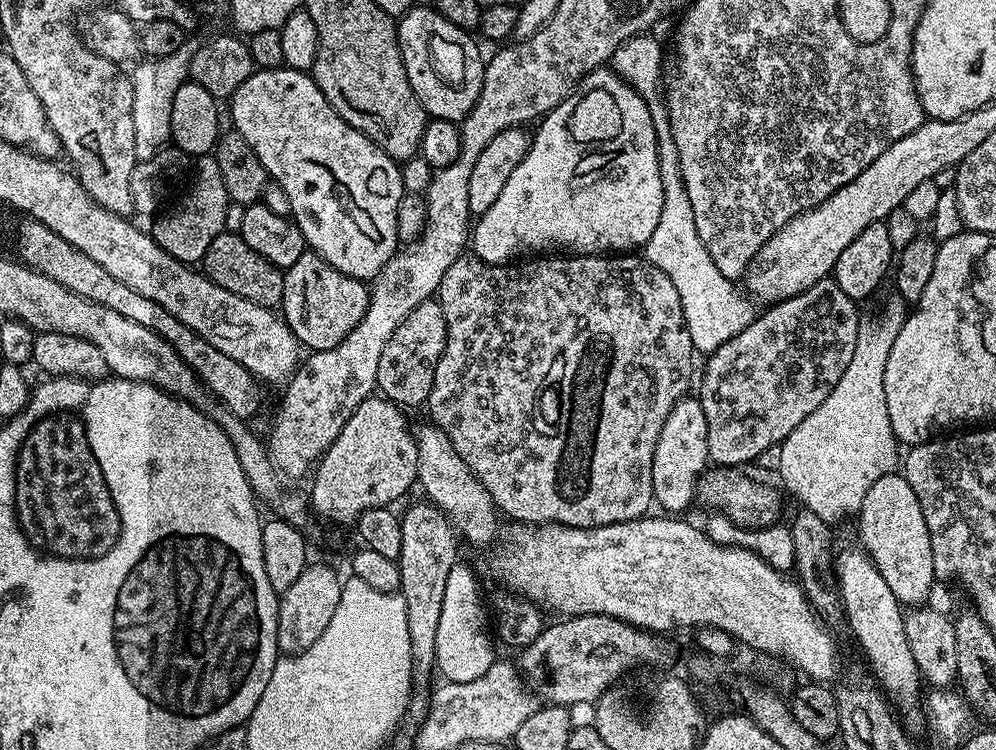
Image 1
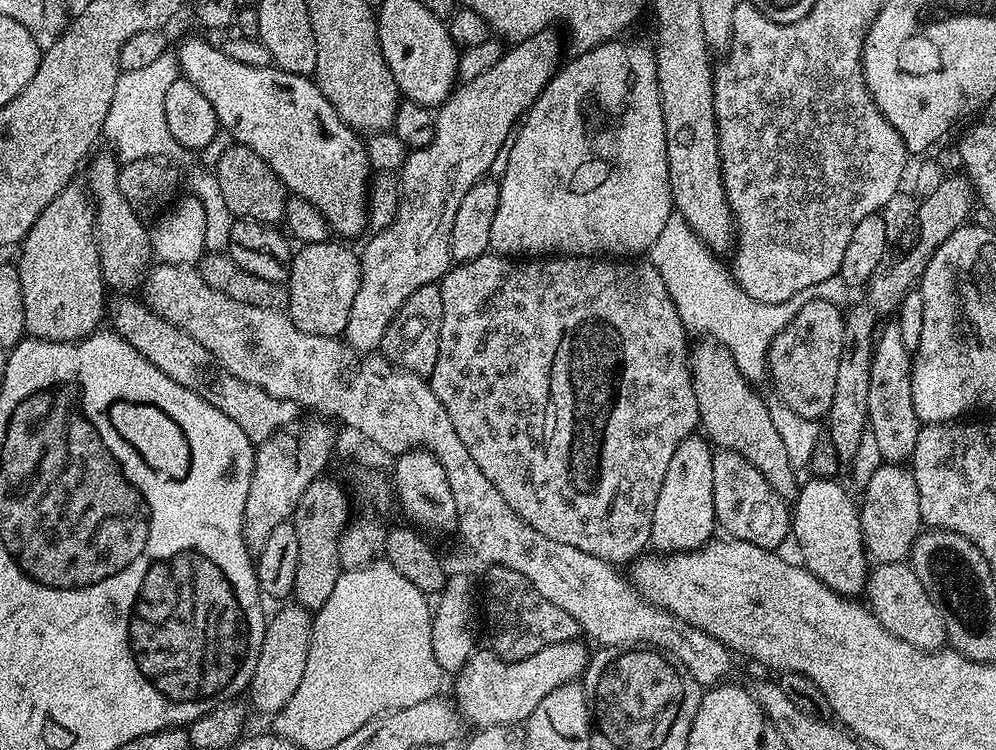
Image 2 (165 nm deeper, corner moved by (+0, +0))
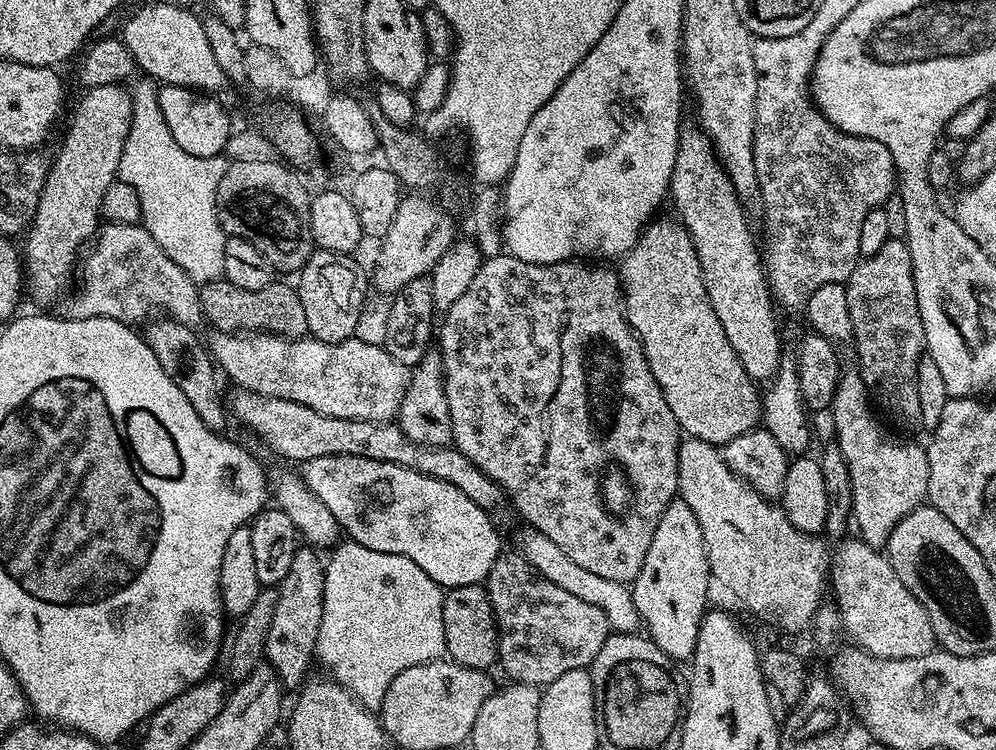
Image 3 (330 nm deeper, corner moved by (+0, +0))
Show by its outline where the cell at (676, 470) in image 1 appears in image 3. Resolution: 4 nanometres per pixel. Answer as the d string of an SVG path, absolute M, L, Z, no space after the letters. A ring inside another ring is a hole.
M674 499L666 506L662 522L658 522L658 530L654 530L650 550L646 550L646 562L642 562L642 570L631 585L634 606L640 614L643 627L645 629L648 627L647 635L671 660L691 661L698 642L700 621L703 620L709 607L708 584L710 585L711 580L712 571L706 558L706 546L702 542L702 526L698 526L694 510L690 510L684 499Z

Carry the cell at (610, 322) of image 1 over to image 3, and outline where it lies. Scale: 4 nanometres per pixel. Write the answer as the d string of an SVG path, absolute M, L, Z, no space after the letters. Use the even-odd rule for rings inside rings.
M511 254L487 257L481 263L478 274L474 274L474 282L470 282L470 287L460 295L458 302L443 313L444 325L438 328L438 351L444 363L444 389L446 402L450 402L452 444L456 449L466 454L466 458L470 458L482 474L489 476L504 491L510 504L512 500L516 507L517 514L525 520L525 525L546 534L546 538L550 538L554 546L559 546L577 566L601 578L610 578L610 582L631 585L642 570L642 562L646 562L646 550L650 550L654 530L658 530L658 522L662 522L666 506L677 499L680 479L676 471L682 433L680 423L670 411L670 405L646 362L640 339L624 315L624 294L619 275L608 268L611 267L600 262L563 260L557 264L535 264L522 262ZM611 464L622 469L632 486L631 505L621 516L609 512L604 507L604 497L600 495L601 479Z

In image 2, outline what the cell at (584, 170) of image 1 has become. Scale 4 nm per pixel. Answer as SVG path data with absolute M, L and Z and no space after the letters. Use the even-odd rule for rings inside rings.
M617 38L614 40L605 40L597 48L591 48L588 52L581 52L575 58L563 65L552 77L551 82L542 90L531 108L528 109L523 117L522 123L519 125L518 131L515 133L514 139L511 141L510 147L506 152L504 164L504 176L499 177L500 197L498 198L498 210L494 213L494 226L490 226L490 242L492 243L491 251L501 256L509 258L552 258L557 254L561 256L595 256L597 258L636 258L639 252L647 253L654 246L654 242L658 242L658 234L662 234L663 228L666 226L666 218L674 215L674 205L672 203L672 187L670 186L670 178L668 177L668 163L666 162L666 122L662 122L662 102L660 101L660 91L658 90L658 70L656 69L656 54L651 47L648 48L644 44L639 44L636 40L624 40L628 38Z

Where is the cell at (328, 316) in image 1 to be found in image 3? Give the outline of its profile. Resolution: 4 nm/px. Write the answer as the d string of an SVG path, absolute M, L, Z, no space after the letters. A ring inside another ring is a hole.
M313 251L298 273L294 287L302 298L302 310L306 314L308 336L313 340L337 344L357 335L360 315L364 312L364 299L370 293L370 276L360 269L357 257L342 252Z

